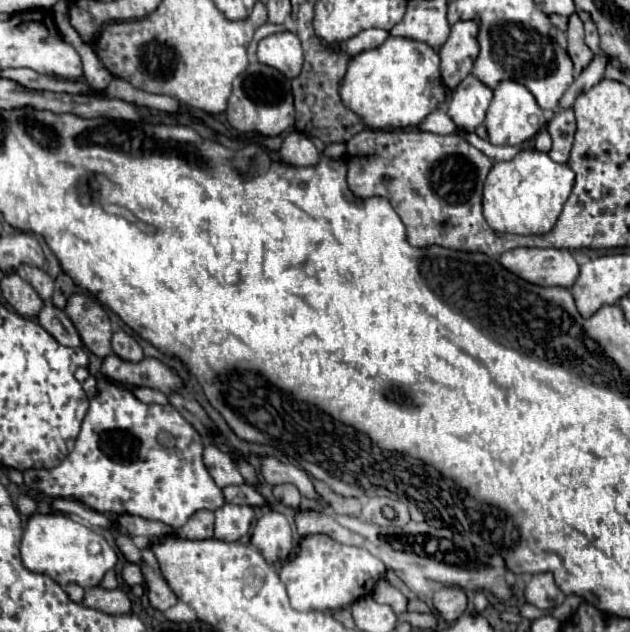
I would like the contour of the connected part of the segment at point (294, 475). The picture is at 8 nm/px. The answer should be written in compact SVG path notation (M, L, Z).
M273 456L261 458L261 476L271 486L289 482L289 484L295 484L303 496L307 496L307 498L319 498L315 494L313 484L311 484L311 480L309 480L309 476L307 476L305 470L295 468L293 464L283 464L277 458L273 458Z

